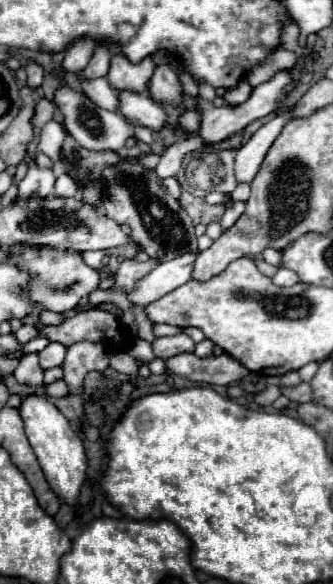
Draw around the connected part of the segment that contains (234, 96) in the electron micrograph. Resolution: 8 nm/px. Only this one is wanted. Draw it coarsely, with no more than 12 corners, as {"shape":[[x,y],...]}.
{"shape":[[243,78],[237,88],[225,92],[231,106],[243,104],[251,96],[251,86]]}

